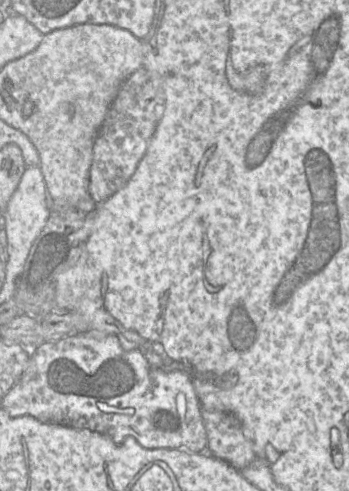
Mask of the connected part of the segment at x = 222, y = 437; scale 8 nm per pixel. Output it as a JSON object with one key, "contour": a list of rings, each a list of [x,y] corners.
{"contour":[[[203,410],[207,433],[206,453],[241,471],[256,457],[254,444],[239,420],[222,411]]]}

